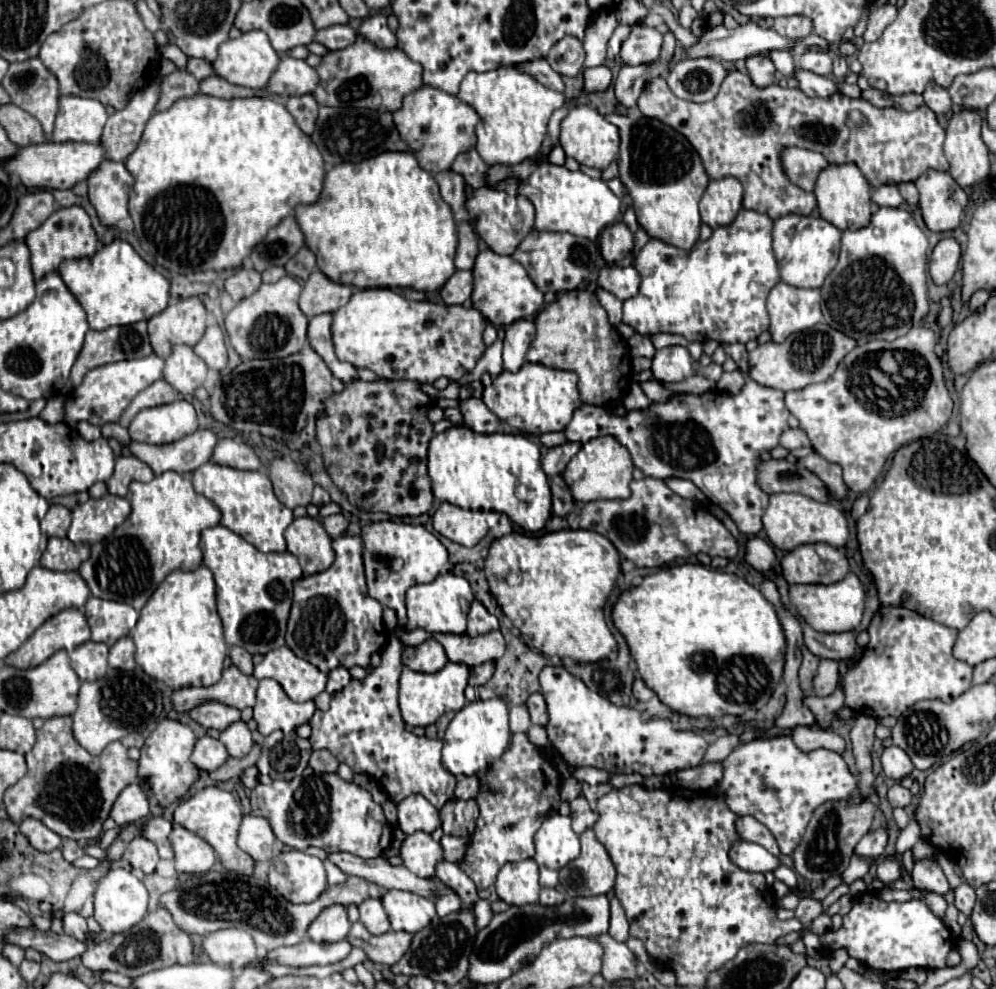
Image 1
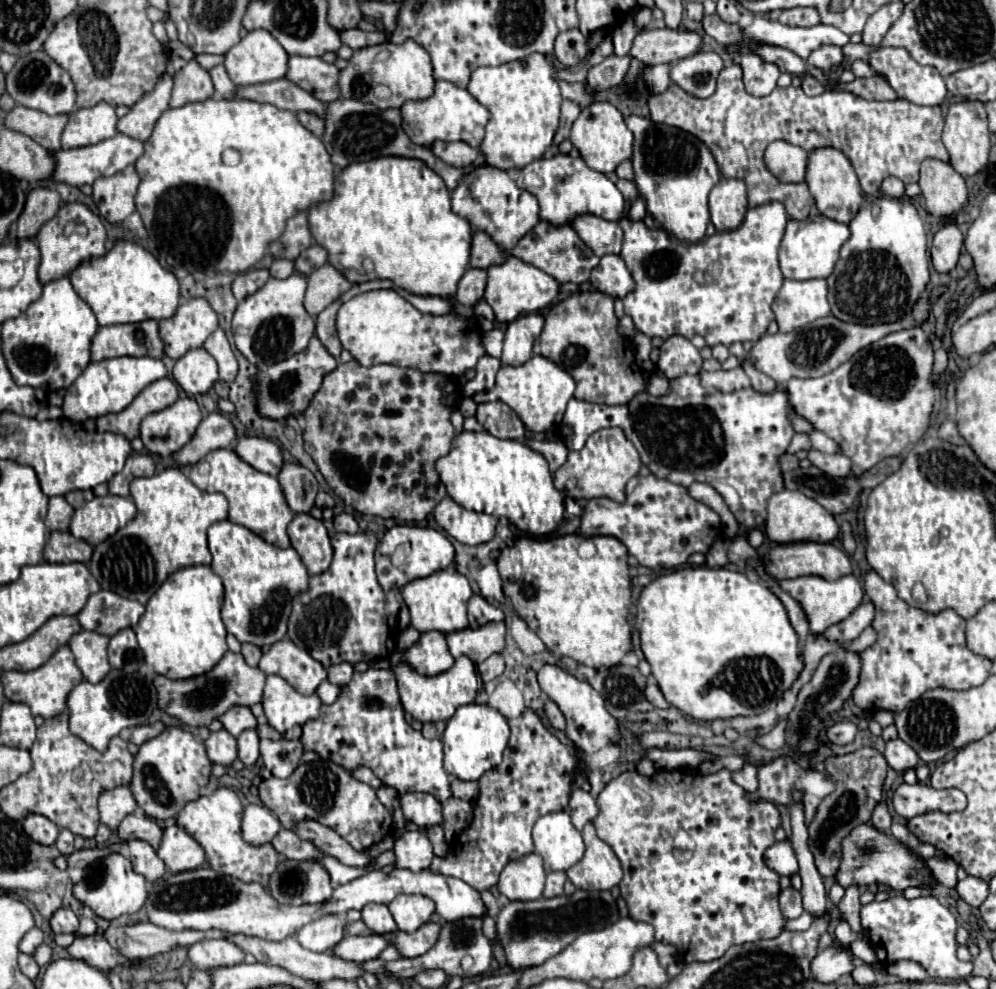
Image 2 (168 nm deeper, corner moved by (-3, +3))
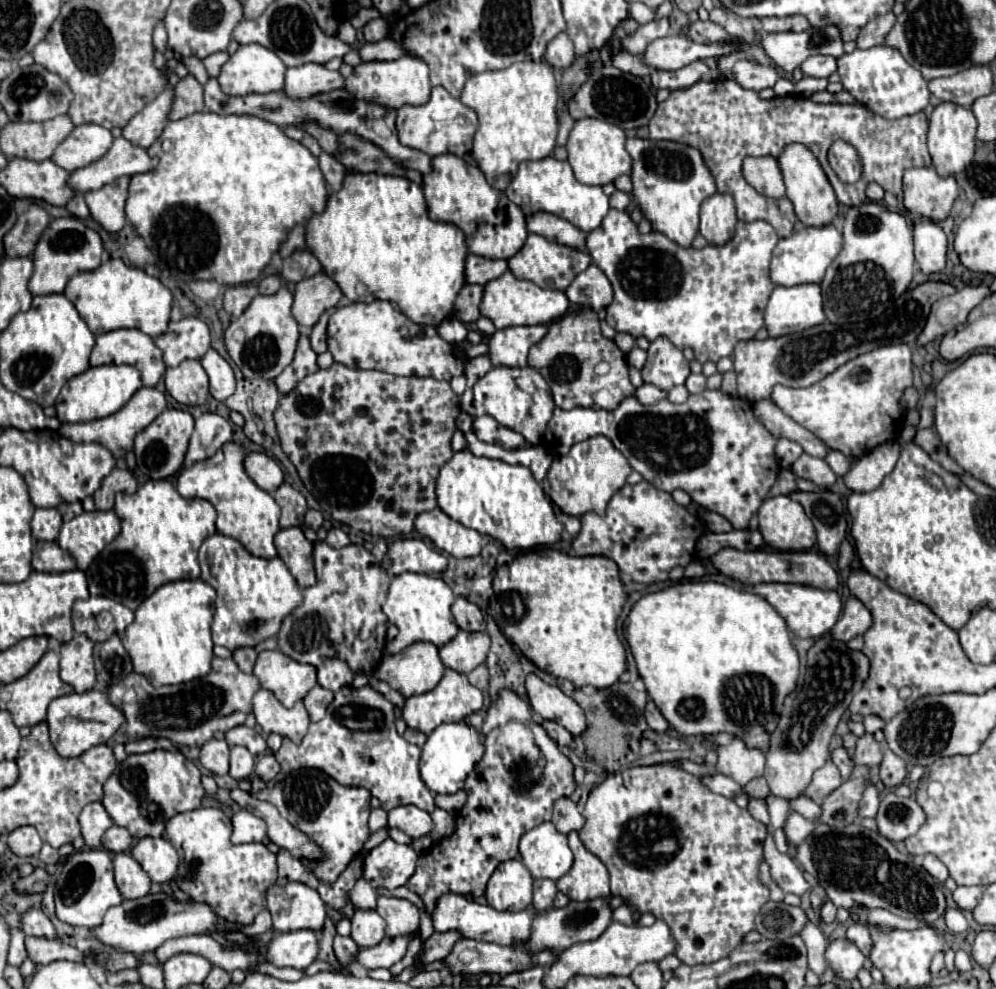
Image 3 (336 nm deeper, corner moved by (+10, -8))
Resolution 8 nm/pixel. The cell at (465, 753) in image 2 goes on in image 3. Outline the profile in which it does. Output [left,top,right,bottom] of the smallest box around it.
[419,721,485,793]

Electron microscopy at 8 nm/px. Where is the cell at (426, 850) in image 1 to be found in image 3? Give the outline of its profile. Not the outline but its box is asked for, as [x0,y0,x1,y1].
[363,839,417,889]

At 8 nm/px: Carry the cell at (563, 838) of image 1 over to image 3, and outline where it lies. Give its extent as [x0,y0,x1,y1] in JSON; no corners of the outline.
[519,823,573,881]

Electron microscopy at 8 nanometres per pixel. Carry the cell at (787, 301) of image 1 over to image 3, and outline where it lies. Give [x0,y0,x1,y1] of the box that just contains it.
[765,283,825,337]

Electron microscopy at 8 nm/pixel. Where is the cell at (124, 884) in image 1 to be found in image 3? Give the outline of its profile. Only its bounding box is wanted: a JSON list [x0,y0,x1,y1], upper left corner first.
[55,849,123,927]

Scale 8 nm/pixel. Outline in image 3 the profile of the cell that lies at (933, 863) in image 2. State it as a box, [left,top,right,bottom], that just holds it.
[921,855,949,883]

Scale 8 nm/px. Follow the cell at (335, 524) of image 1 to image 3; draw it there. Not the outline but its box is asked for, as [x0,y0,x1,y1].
[325,527,349,547]

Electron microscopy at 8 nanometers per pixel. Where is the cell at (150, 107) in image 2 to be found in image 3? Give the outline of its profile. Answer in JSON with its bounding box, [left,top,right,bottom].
[121,83,173,149]

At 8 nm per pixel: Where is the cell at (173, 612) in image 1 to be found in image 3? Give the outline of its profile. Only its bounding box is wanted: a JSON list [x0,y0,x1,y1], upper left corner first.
[123,579,215,687]

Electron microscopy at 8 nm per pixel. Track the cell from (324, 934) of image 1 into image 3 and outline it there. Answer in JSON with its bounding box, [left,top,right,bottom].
[267,931,319,969]

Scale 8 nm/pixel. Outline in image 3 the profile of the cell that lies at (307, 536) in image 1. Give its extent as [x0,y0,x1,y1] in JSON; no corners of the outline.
[275,527,315,589]

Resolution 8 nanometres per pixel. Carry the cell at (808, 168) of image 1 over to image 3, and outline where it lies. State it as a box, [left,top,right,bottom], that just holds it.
[743,157,785,199]

